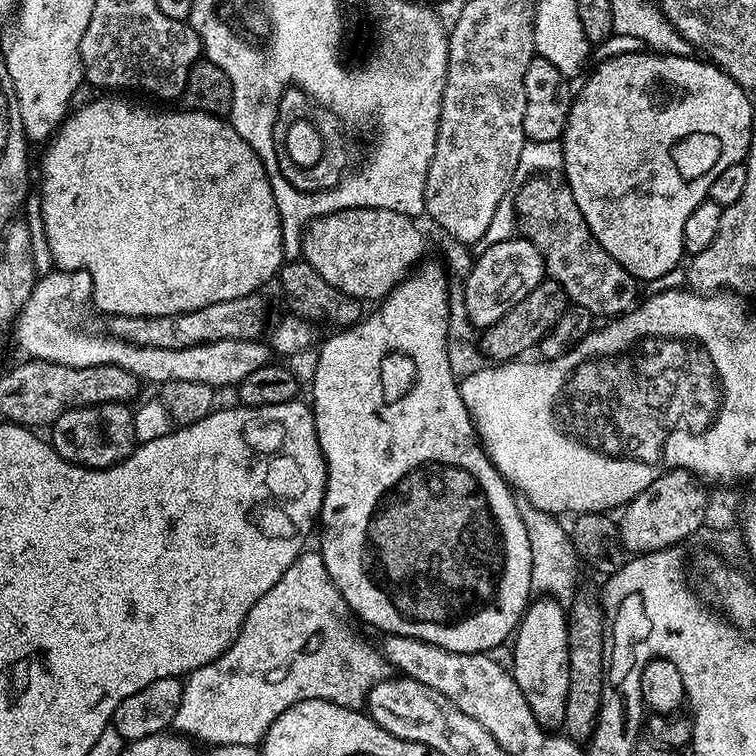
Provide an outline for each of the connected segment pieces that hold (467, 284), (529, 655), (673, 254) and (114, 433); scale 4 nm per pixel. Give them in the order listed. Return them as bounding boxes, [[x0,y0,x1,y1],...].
[[464,238,544,330],[510,598,570,730],[562,50,754,281],[50,403,138,468]]

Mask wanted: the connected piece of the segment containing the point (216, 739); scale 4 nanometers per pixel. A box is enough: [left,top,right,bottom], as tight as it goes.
[172,554,390,746]

